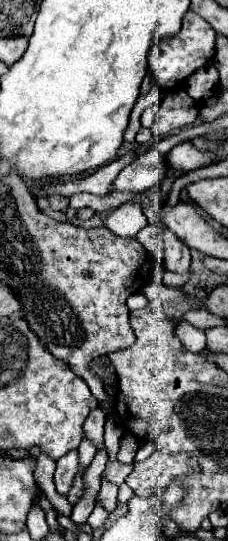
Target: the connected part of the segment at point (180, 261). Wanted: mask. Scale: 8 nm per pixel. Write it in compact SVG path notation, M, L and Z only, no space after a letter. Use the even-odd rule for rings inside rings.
M166 227L160 229L160 239L164 247L164 267L172 273L188 273L190 271L190 249Z

